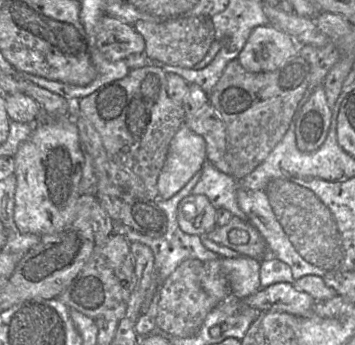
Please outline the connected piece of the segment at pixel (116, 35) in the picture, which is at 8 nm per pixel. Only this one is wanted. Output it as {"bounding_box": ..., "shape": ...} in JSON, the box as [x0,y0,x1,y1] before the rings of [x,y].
{"bounding_box":[96,16,145,62],"shape":[[[103,16],[96,28],[96,47],[108,61],[115,62],[144,52],[145,41],[130,24]]]}

